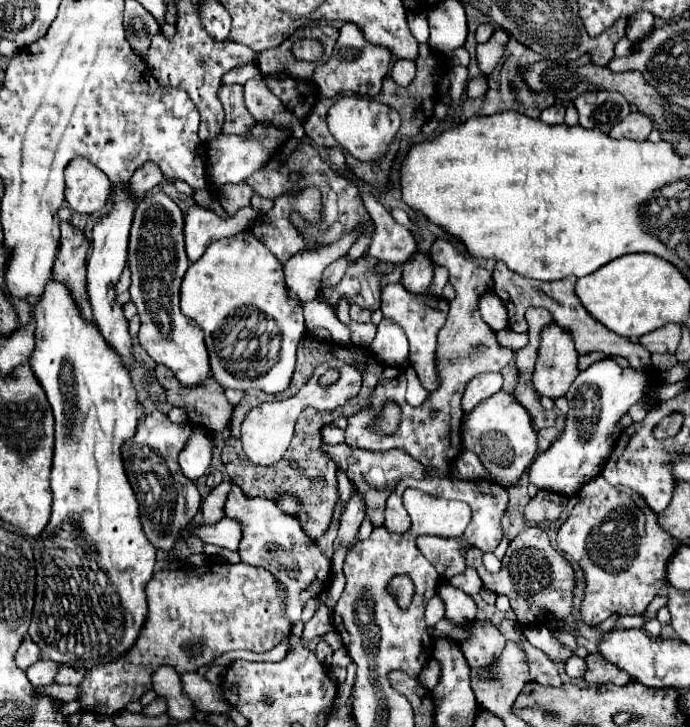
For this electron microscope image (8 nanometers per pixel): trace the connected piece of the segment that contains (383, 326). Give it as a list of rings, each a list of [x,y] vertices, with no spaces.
[[[383,319],[377,325],[377,335],[369,349],[375,353],[377,361],[383,365],[393,365],[393,367],[407,367],[407,355],[409,355],[409,343],[399,329],[399,325],[393,319]]]

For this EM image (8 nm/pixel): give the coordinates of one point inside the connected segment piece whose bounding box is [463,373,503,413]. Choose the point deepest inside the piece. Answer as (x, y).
(482, 387)

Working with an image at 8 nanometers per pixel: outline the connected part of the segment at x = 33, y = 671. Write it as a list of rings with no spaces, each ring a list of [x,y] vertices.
[[[41,659],[39,663],[31,665],[25,673],[27,673],[27,679],[31,681],[33,687],[45,687],[45,685],[53,685],[55,683],[57,671],[59,671],[59,665],[55,661]]]

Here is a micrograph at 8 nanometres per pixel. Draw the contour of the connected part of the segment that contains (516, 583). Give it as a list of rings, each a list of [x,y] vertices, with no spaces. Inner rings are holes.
[[[531,527],[527,531],[521,531],[511,541],[499,573],[489,573],[483,567],[479,549],[471,549],[467,553],[465,561],[467,561],[467,567],[471,567],[471,565],[475,567],[485,589],[489,589],[497,595],[509,597],[519,625],[535,625],[535,623],[543,625],[549,615],[565,619],[573,609],[575,571],[573,571],[571,563],[551,547],[551,541],[543,529]]]

